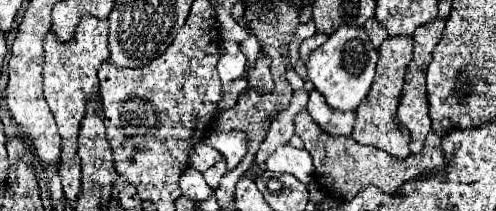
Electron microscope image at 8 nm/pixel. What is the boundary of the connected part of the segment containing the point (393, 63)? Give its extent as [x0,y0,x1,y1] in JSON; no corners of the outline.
[352,35,412,159]

